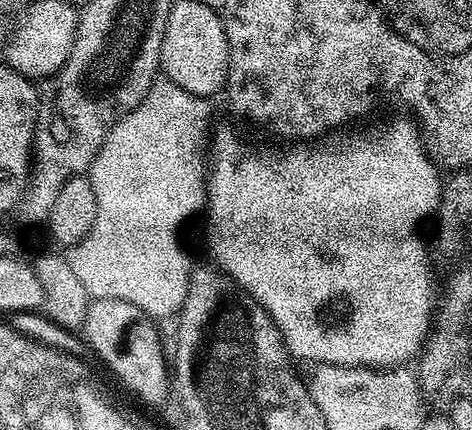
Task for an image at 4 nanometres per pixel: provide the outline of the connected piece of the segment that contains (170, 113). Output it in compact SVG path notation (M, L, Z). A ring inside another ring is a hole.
M157 79L146 99L138 103L106 135L98 155L86 176L98 199L98 215L94 227L77 245L67 250L66 256L76 278L86 287L92 299L126 299L134 303L147 317L175 318L184 306L188 278L194 261L188 258L180 242L180 228L206 205L206 145L209 140L212 109L209 98L195 97L182 91L178 83Z

